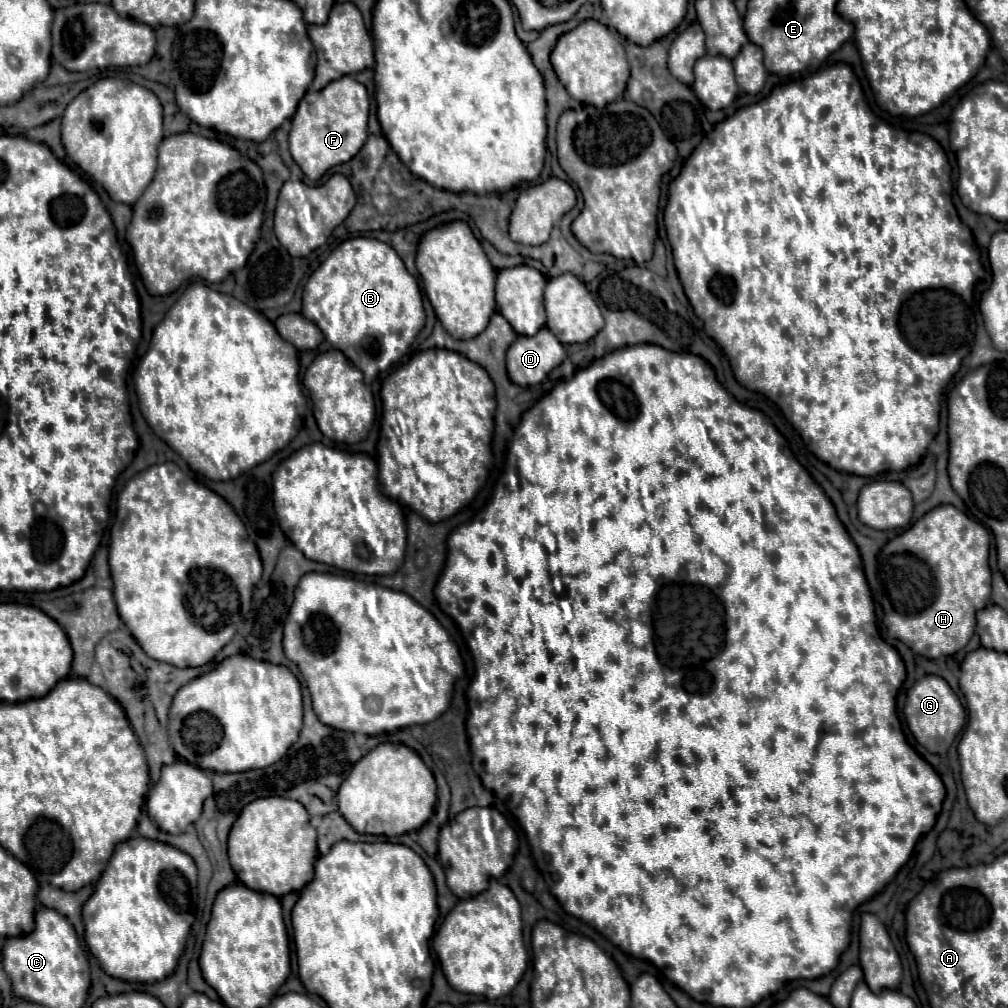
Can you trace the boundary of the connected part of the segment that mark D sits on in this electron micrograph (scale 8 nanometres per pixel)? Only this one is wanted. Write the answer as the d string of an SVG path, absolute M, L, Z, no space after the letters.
M540 328L532 338L518 336L508 348L506 370L514 384L534 386L540 384L564 360L564 346L548 330Z

